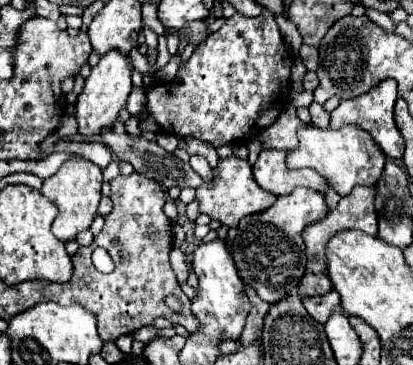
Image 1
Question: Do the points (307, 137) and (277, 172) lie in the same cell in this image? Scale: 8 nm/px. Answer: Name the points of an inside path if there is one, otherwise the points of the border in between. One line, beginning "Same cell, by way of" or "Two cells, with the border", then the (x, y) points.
Two cells, with the border (287, 151), (286, 166), (289, 169), (311, 168), (312, 170), (318, 172), (318, 174), (324, 175), (324, 178), (326, 178), (328, 184), (331, 187)

